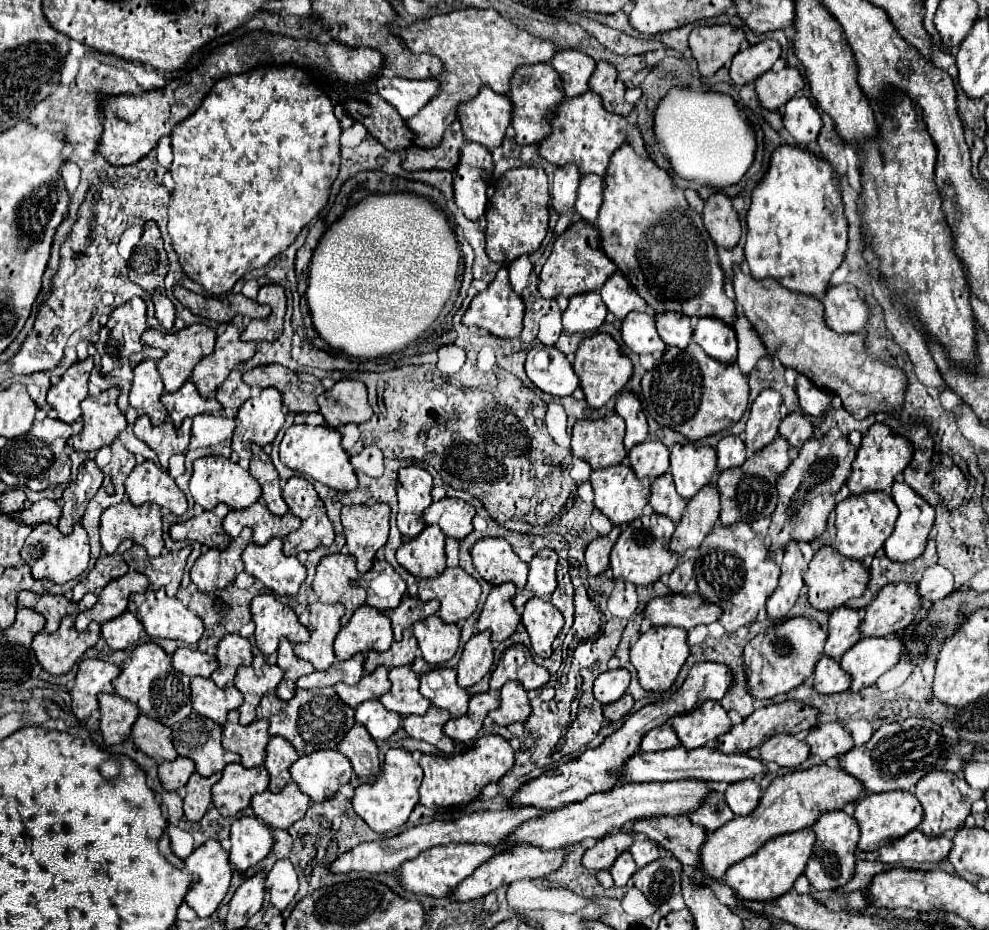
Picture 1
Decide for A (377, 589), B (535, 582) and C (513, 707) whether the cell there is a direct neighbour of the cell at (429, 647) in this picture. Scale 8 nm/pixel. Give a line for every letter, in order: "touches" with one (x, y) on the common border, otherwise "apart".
A: apart
B: apart
C: apart

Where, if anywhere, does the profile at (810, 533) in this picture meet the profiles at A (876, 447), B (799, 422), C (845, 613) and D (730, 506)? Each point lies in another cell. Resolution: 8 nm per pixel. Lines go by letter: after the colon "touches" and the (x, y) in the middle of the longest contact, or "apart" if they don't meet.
A: touches (851, 465)
B: touches (806, 441)
C: apart
D: touches (777, 488)

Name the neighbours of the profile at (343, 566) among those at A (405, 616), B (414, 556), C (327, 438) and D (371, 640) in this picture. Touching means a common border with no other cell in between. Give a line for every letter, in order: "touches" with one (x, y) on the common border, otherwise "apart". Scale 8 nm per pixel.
A: apart
B: apart
C: apart
D: touches (353, 613)

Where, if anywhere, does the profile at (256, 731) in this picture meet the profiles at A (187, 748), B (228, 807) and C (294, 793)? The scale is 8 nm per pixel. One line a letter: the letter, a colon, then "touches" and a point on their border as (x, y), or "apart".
A: touches (221, 738)
B: touches (250, 767)
C: apart

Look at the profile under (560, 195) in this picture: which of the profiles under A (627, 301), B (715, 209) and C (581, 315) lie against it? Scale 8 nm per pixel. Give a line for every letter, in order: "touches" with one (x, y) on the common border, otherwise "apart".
A: apart
B: apart
C: apart

